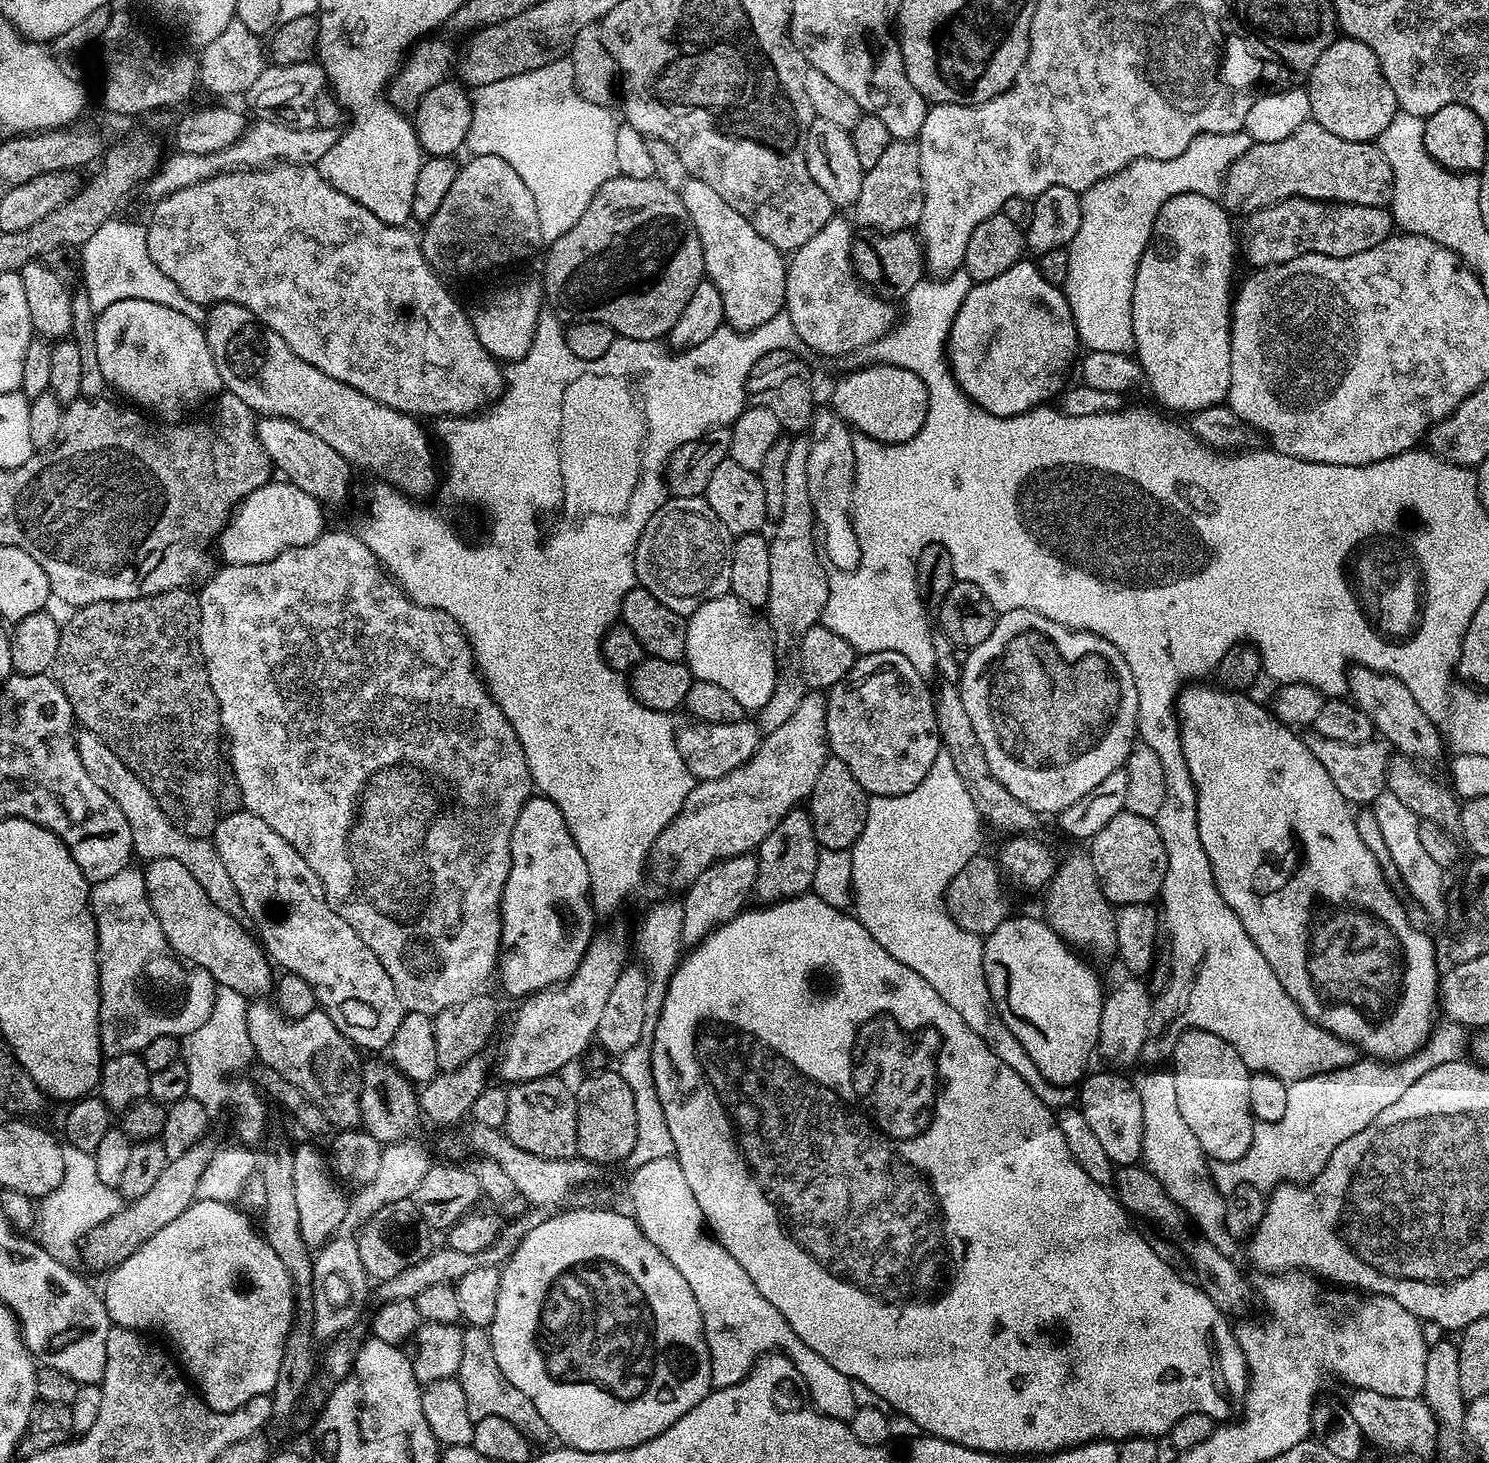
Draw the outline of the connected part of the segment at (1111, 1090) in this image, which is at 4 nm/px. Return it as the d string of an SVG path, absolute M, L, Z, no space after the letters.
M1119 1071L1096 1072L1085 1075L1078 1088L1078 1107L1084 1113L1090 1130L1094 1130L1098 1142L1102 1145L1102 1150L1106 1150L1106 1158L1110 1158L1113 1165L1135 1165L1141 1159L1143 1150L1143 1126L1144 1126L1144 1107L1140 1097L1140 1089L1135 1083L1132 1084L1124 1076L1119 1076Z

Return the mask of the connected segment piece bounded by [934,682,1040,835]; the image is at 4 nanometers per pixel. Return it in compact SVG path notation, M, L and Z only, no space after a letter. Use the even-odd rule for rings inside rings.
M941 683L941 687L935 691L935 716L939 724L941 745L946 752L950 754L954 767L964 782L967 794L973 799L974 808L978 810L978 814L982 820L988 821L996 828L1002 828L1005 833L1013 835L1029 835L1038 829L1039 815L1032 808L1026 806L1025 803L1019 802L1018 798L1010 794L1008 790L989 772L989 763L986 761L985 751L982 750L978 734L974 731L974 726L971 723L970 714L966 711L966 706L962 703L959 687L955 683Z

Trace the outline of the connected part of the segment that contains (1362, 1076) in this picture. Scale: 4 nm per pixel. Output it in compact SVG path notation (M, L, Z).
M1444 1022L1441 1028L1440 1025L1433 1027L1427 1042L1405 1060L1381 1062L1375 1058L1360 1058L1345 1068L1291 1081L1286 1094L1286 1114L1273 1124L1257 1123L1253 1140L1242 1158L1209 1163L1214 1186L1226 1198L1243 1184L1261 1190L1278 1188L1281 1184L1307 1184L1322 1174L1326 1162L1330 1162L1330 1154L1334 1154L1346 1138L1354 1138L1354 1134L1366 1130L1366 1126L1374 1122L1386 1106L1398 1102L1422 1074L1430 1074L1430 1070L1446 1062L1465 1059L1467 1048L1469 1051L1469 1029L1462 1024Z

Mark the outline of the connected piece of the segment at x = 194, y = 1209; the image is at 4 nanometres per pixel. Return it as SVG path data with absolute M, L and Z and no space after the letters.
M196 1200L182 1214L178 1214L178 1218L174 1218L174 1222L170 1222L170 1226L162 1226L162 1230L158 1230L158 1234L154 1234L154 1238L150 1238L142 1247L134 1250L134 1254L130 1254L130 1258L126 1258L126 1262L111 1269L107 1273L106 1279L108 1281L105 1282L104 1288L102 1287L102 1295L108 1317L112 1319L113 1325L117 1328L131 1328L141 1334L161 1332L172 1343L171 1351L174 1356L174 1351L176 1351L175 1359L178 1361L179 1367L186 1373L187 1379L203 1396L204 1403L209 1404L215 1412L233 1412L246 1406L246 1402L250 1402L250 1398L258 1398L271 1393L273 1386L278 1382L278 1366L282 1366L283 1346L288 1332L293 1326L293 1286L290 1274L287 1273L281 1259L274 1254L274 1250L264 1240L263 1235L256 1228L252 1229L251 1222L236 1209L236 1206L231 1203Z

